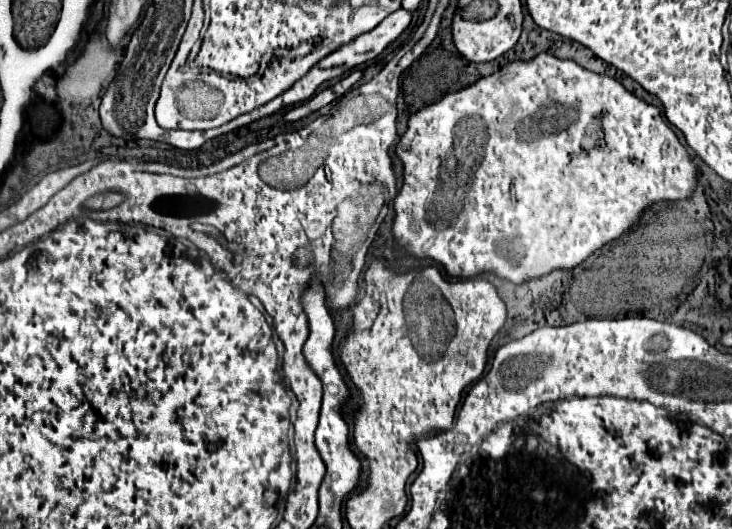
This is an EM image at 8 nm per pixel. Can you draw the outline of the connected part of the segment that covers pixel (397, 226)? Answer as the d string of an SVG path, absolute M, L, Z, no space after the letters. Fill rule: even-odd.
M539 53L537 57L533 57L533 59L529 59L529 61L521 61L521 59L511 61L511 63L507 63L505 67L501 67L497 73L493 73L493 75L489 75L489 77L481 77L481 79L477 79L475 83L471 83L469 87L465 87L465 89L461 89L461 91L457 91L457 93L445 95L445 97L439 99L437 103L431 103L431 105L427 105L427 107L421 107L417 113L413 113L413 115L409 117L409 121L407 121L407 131L399 137L399 141L397 141L397 145L395 145L395 153L397 153L397 157L399 157L401 163L403 163L403 185L401 185L401 189L399 189L399 193L397 193L395 201L393 201L395 217L393 217L391 233L393 233L395 245L397 245L395 255L397 255L397 257L409 255L409 257L415 257L415 259L433 259L435 263L443 265L445 273L451 275L451 277L475 277L475 275L481 275L481 273L493 273L495 277L505 279L505 281L511 281L511 283L515 283L515 285L523 285L523 283L527 283L527 281L541 279L541 277L545 277L545 275L549 275L549 273L553 273L553 271L569 271L569 269L581 265L581 263L583 263L587 257L591 257L595 251L599 251L599 249L603 249L605 245L613 243L613 241L619 239L625 231L629 231L633 225L637 225L639 219L641 219L641 213L643 213L645 209L649 209L653 203L657 203L657 201L681 201L681 199L689 199L689 197L693 195L695 187L697 187L697 177L699 177L697 165L693 163L693 159L689 157L687 149L679 143L675 131L665 123L661 111L659 111L655 105L649 105L649 103L645 103L643 99L635 97L635 95L633 95L631 91L627 91L617 79L613 79L613 77L609 77L609 75L593 73L593 71L589 71L589 69L577 65L577 63L571 61L571 59L559 59L559 57L551 55L551 53Z

